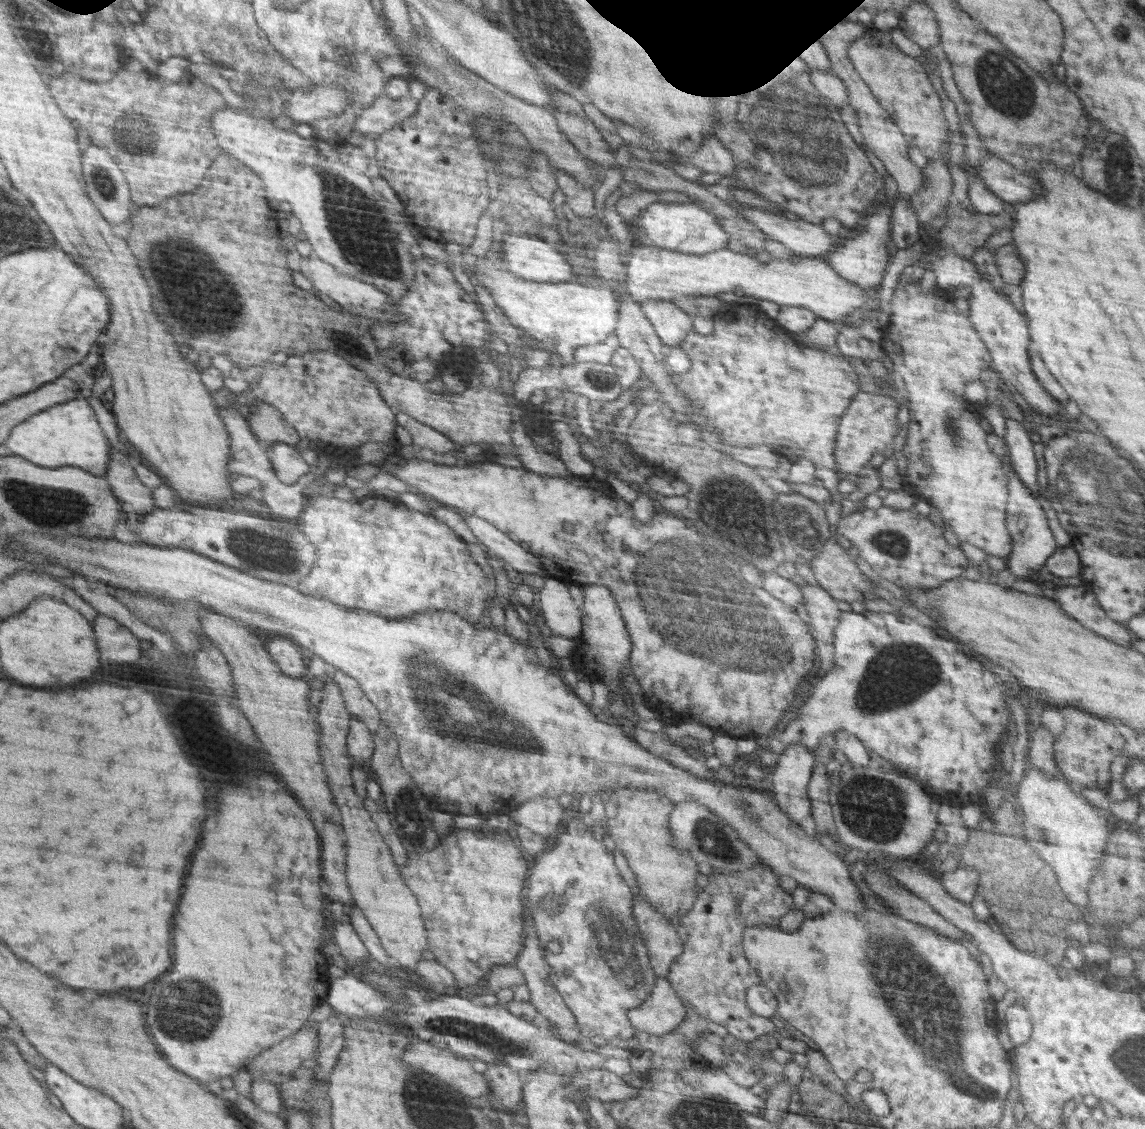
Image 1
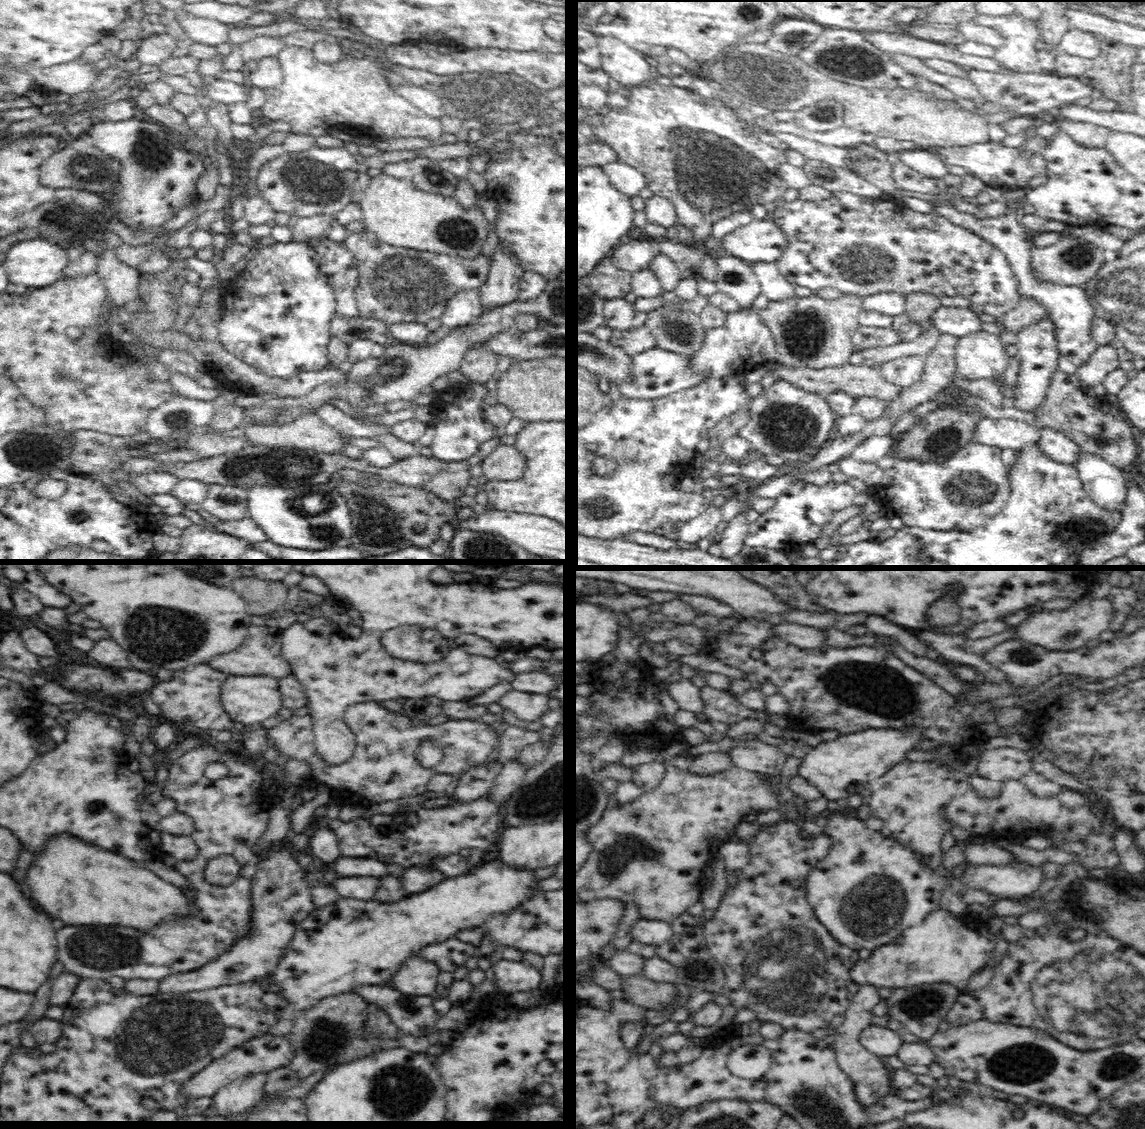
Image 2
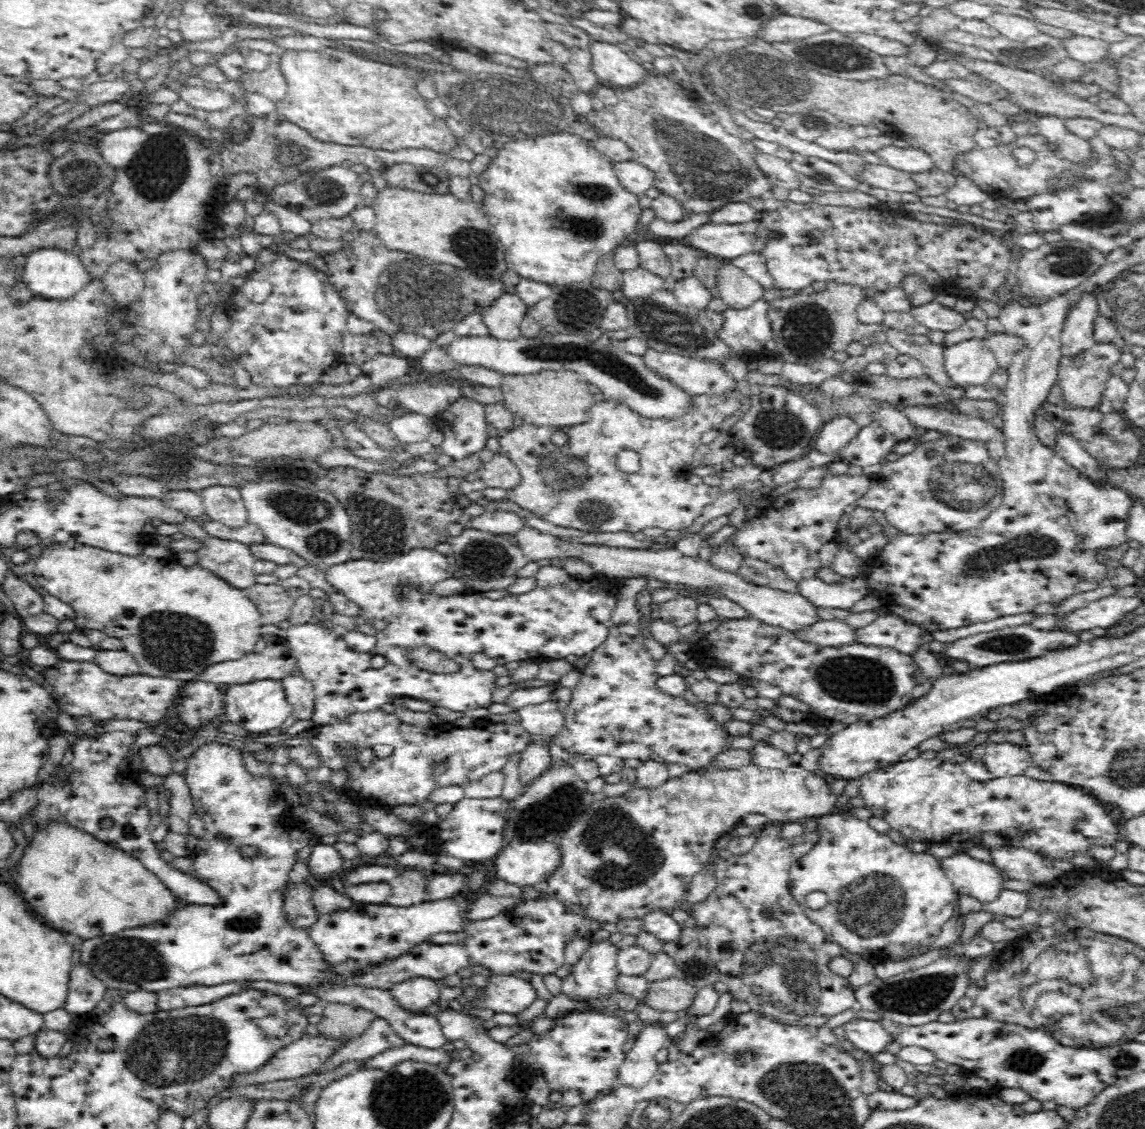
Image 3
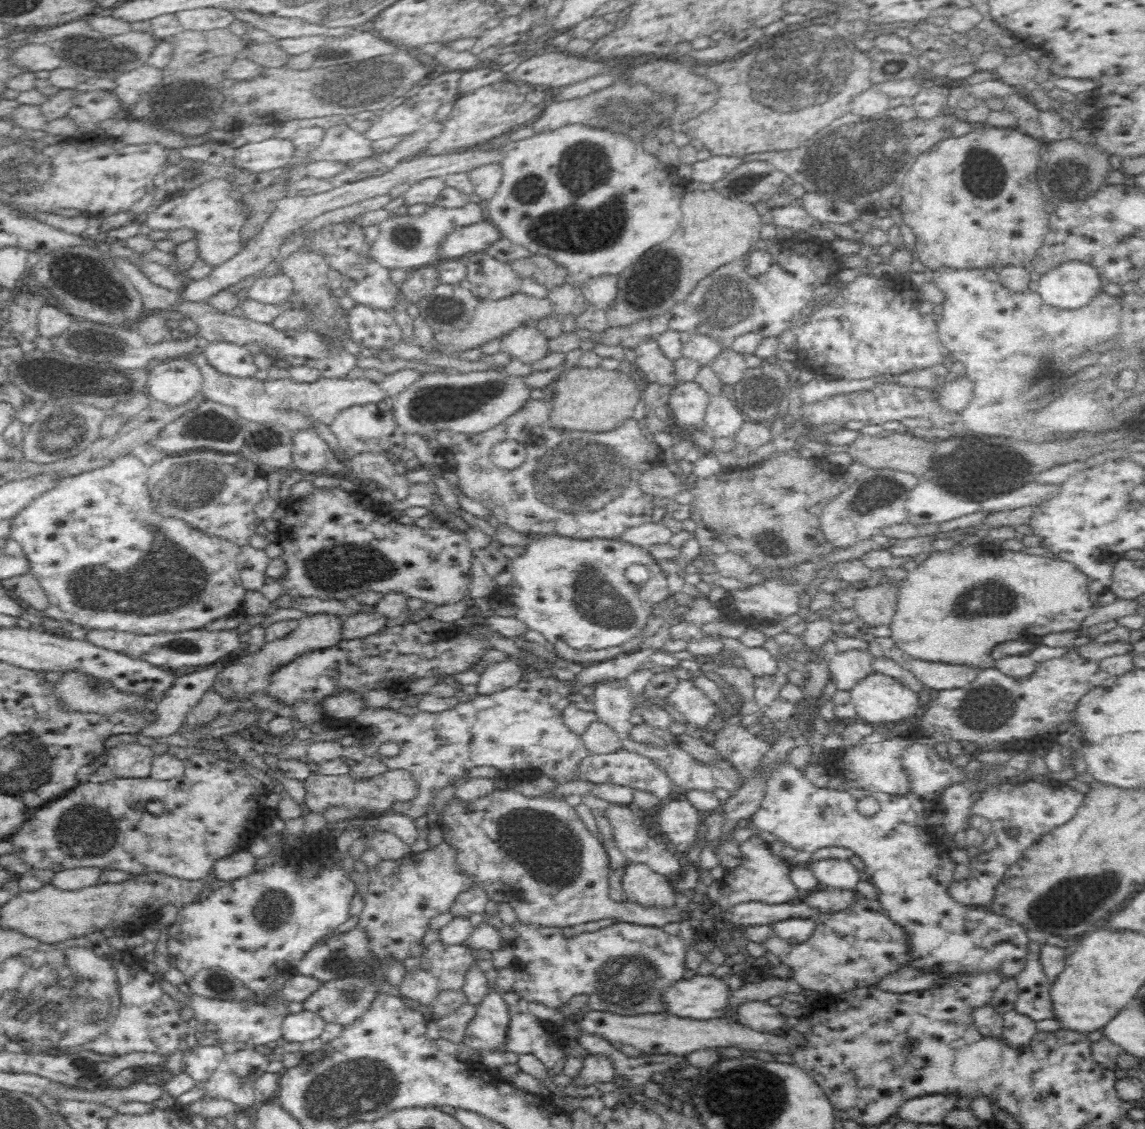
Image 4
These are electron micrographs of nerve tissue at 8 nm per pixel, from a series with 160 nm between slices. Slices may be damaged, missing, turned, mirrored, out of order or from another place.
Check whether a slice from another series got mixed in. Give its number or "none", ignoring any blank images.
1

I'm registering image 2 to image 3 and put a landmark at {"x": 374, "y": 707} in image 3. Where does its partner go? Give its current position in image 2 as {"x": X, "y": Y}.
{"x": 364, "y": 699}

